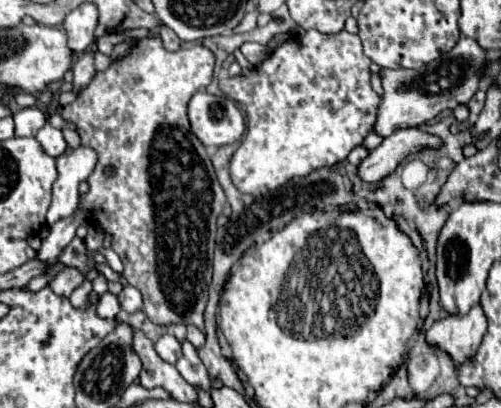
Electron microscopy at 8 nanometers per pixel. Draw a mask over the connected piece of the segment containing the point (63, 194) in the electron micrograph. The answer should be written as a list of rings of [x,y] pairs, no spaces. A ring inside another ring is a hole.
[[[77,147],[71,153],[57,157],[59,177],[53,183],[53,201],[47,213],[47,223],[53,225],[59,219],[71,217],[79,207],[79,183],[95,169],[97,153],[89,147]]]

